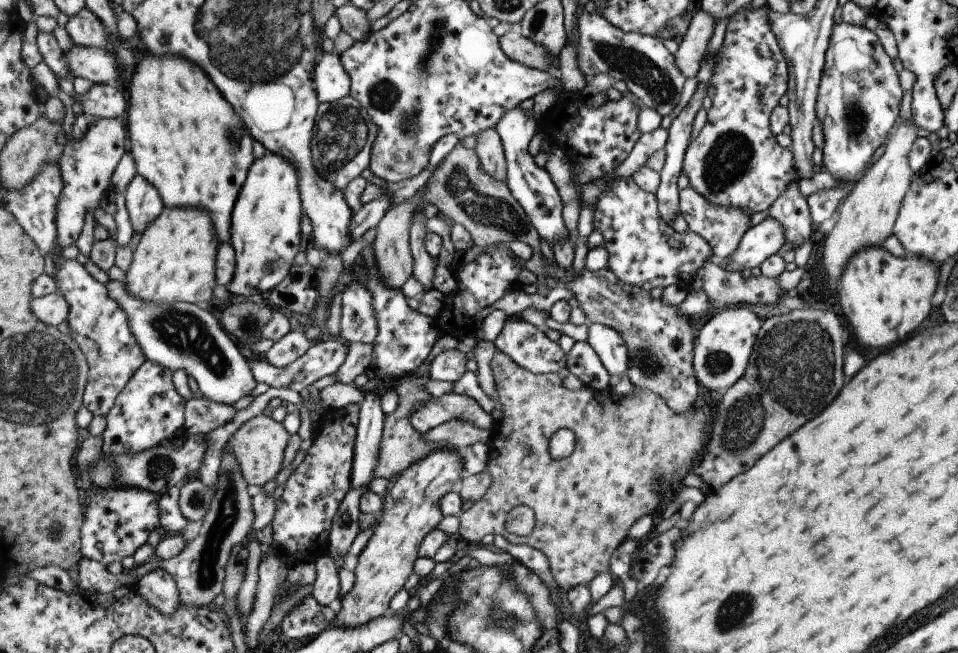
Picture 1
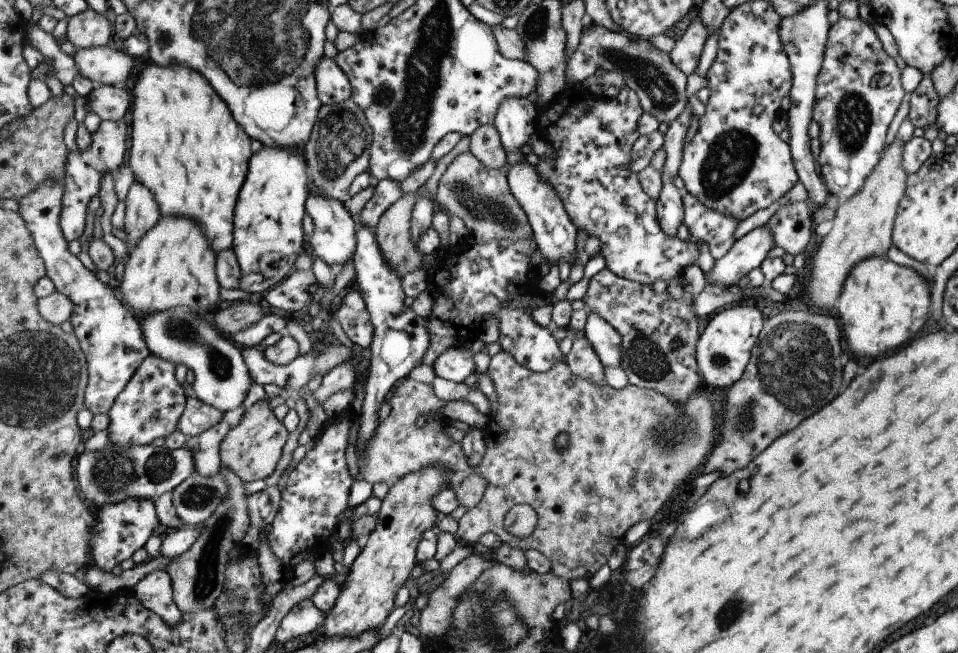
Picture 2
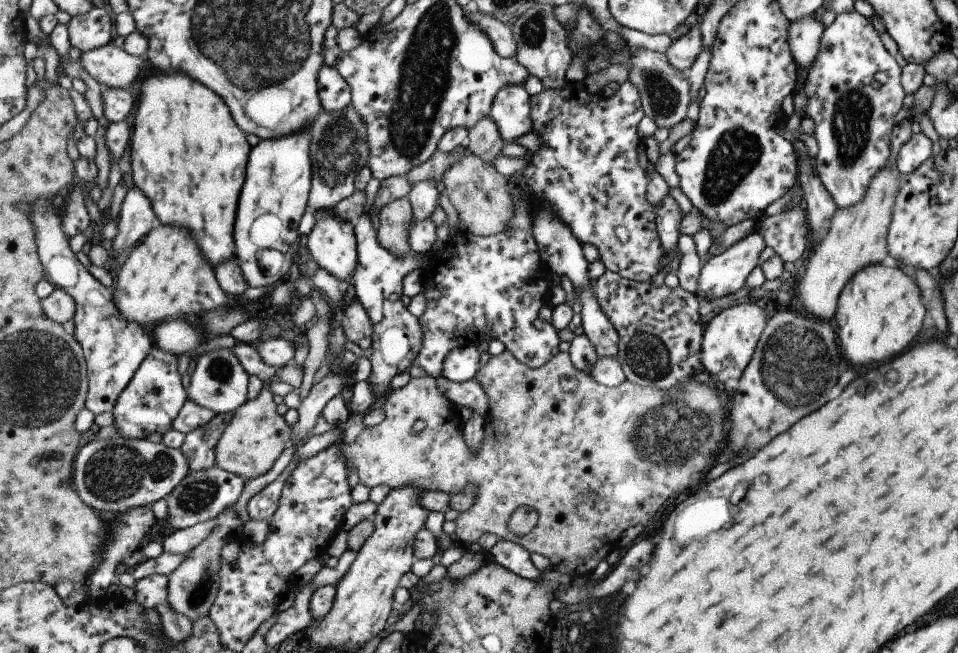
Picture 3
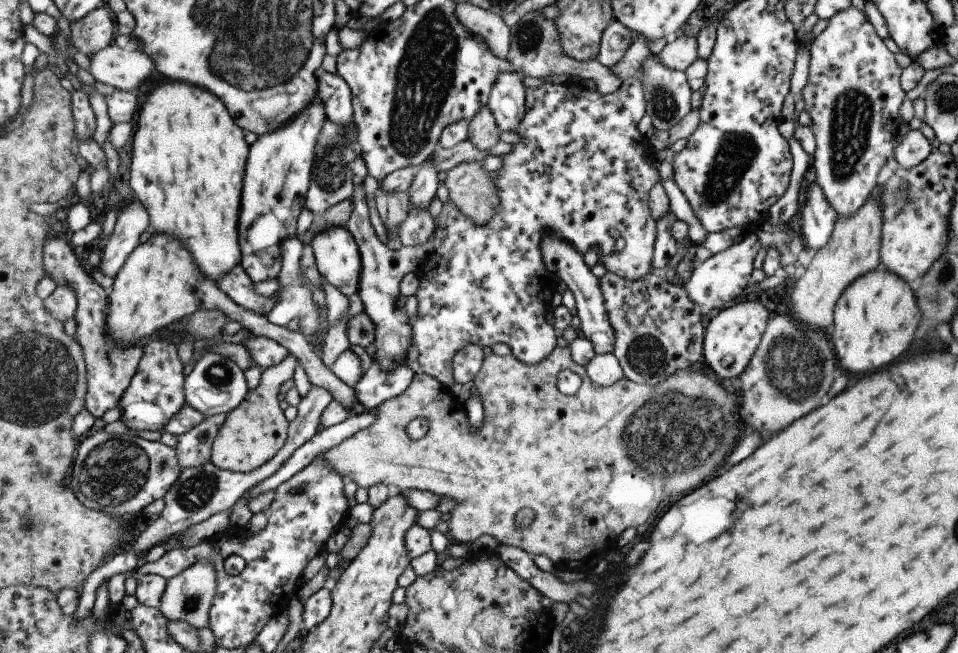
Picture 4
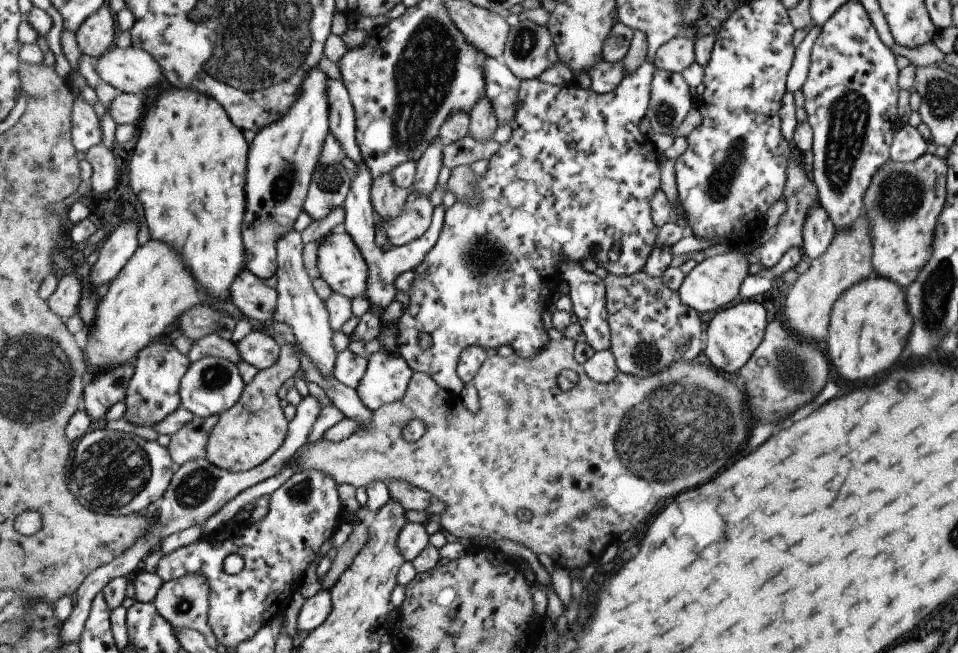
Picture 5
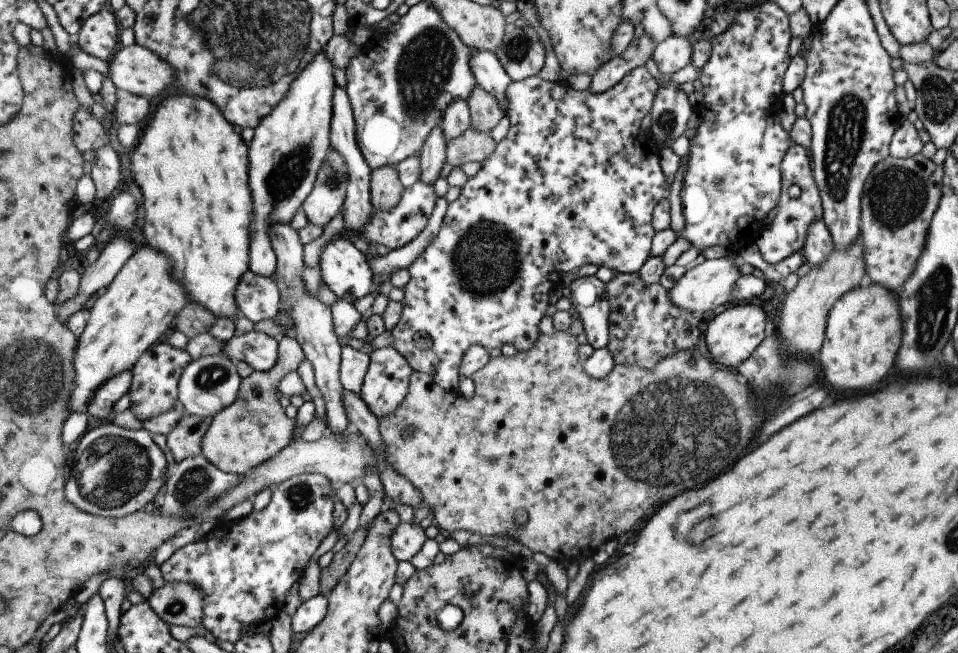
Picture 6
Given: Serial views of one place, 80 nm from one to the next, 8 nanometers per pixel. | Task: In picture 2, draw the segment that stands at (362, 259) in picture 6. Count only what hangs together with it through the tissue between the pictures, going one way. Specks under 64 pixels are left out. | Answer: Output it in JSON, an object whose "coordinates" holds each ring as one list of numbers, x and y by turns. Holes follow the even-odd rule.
{"coordinates":[[311,189,311,196,307,200,307,213,314,221,314,236,309,238,312,254,325,260,328,266,338,271,346,262,354,262,355,254,358,251,358,232,356,220,351,212,345,208,345,203,335,198,325,198,315,194]]}

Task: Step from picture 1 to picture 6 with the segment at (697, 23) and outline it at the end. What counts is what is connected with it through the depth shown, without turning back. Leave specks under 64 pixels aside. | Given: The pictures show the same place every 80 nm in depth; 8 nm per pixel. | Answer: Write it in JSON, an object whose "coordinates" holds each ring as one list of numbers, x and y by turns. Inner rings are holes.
{"coordinates":[[671,34,663,42,656,44,652,52,659,72,663,76,670,76,683,68,693,58,693,46,687,37]]}

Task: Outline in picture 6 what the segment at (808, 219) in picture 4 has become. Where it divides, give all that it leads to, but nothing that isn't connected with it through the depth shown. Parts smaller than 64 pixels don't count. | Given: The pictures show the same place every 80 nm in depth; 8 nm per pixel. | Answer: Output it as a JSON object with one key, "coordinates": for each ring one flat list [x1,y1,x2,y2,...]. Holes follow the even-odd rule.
{"coordinates":[[823,219,814,220,807,225,801,252,805,262,812,266,820,265,825,260,834,244]]}

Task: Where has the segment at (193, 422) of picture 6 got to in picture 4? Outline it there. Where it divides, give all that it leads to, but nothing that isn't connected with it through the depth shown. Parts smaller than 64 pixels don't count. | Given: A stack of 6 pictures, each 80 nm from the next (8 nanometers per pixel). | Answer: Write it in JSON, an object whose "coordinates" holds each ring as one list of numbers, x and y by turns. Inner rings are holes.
{"coordinates":[[223,413,206,417,201,424,178,437,175,450,177,450,182,469,203,466,207,462,212,462,213,444,225,420,227,420,227,414]]}

